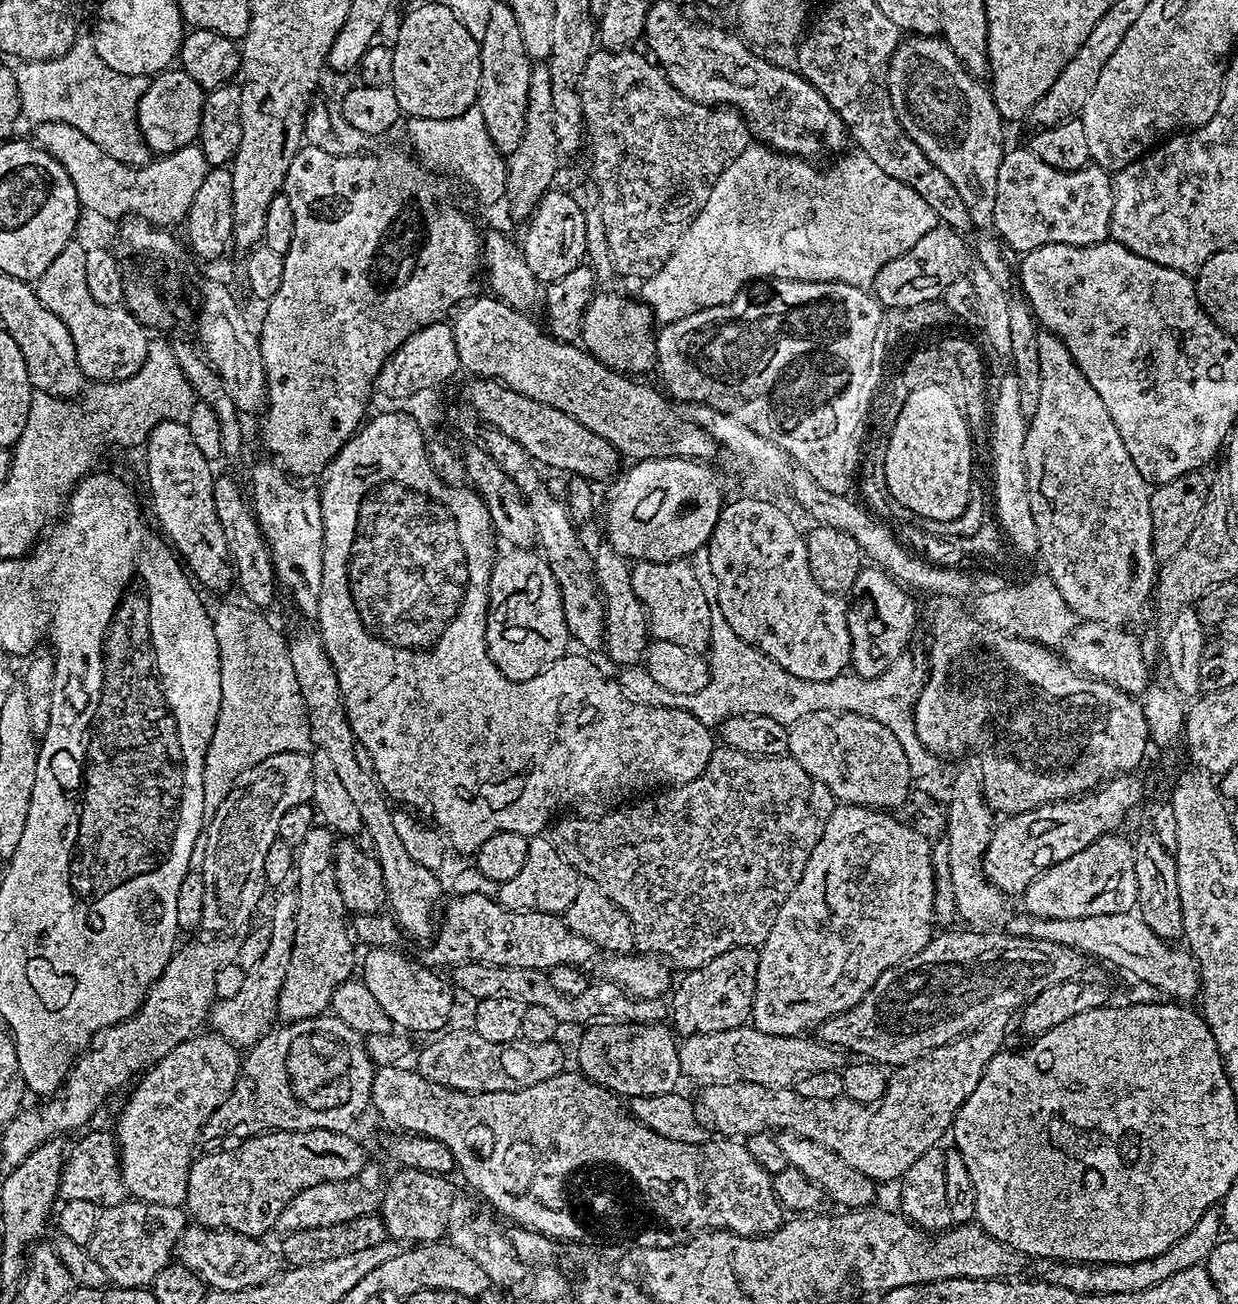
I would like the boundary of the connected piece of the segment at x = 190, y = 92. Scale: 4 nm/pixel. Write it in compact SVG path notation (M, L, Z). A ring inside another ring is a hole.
M165 70L149 83L136 107L136 122L144 143L156 154L174 154L197 139L202 111L202 90L198 82L188 84L183 70Z

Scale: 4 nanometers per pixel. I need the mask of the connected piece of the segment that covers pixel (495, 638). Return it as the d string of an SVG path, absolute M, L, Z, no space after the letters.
M526 548L497 555L488 587L486 622L486 646L494 666L508 680L529 680L559 665L569 651L568 644L560 587L548 561L539 551Z

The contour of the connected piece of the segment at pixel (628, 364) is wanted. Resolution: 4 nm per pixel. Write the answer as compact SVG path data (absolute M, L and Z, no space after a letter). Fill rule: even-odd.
M597 291L588 308L584 312L584 324L582 327L582 344L595 360L601 360L605 366L621 374L636 374L632 372L653 371L656 364L656 337L657 329L652 329L652 312L644 304L636 300L627 300L616 292Z

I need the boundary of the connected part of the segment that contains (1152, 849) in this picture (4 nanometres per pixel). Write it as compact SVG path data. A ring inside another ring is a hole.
M1144 830L1140 837L1134 840L1134 878L1136 879L1136 907L1135 911L1143 918L1150 930L1165 942L1179 941L1184 935L1182 922L1182 898L1178 894L1178 870L1173 849L1162 846L1158 838L1151 831Z

